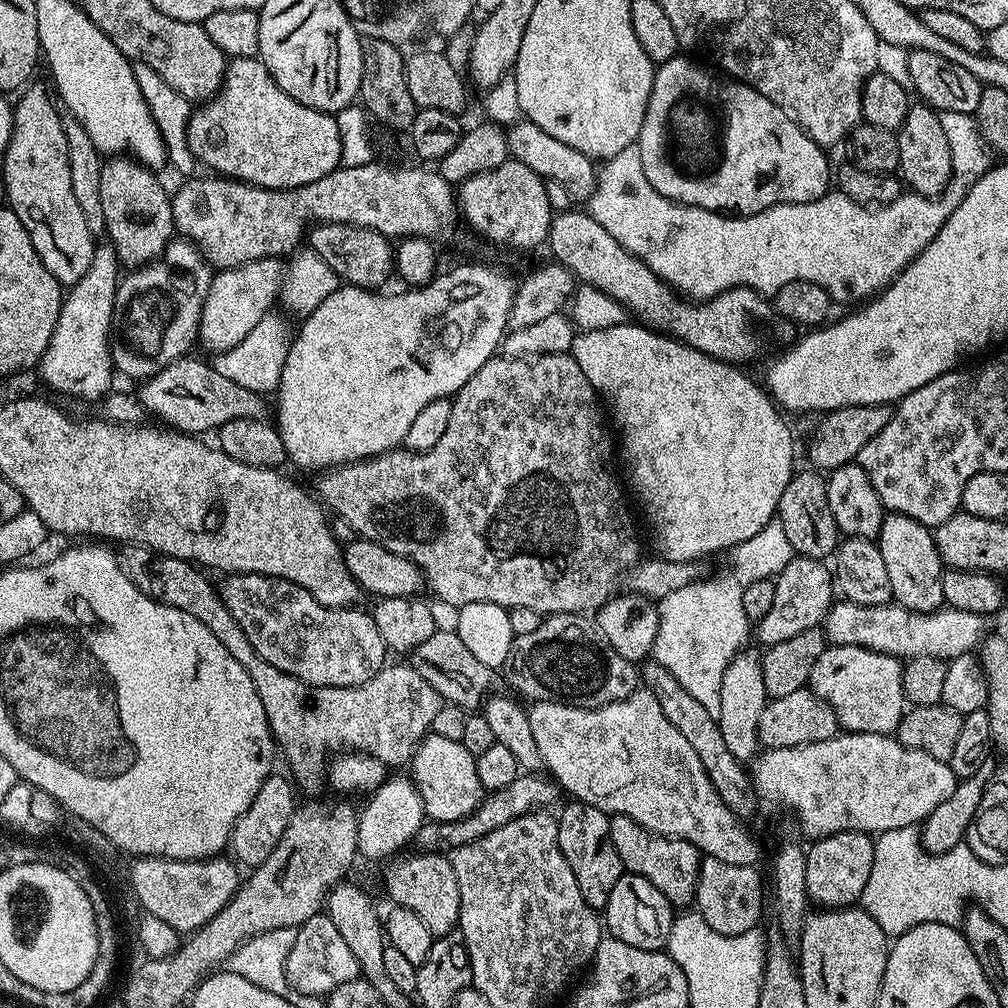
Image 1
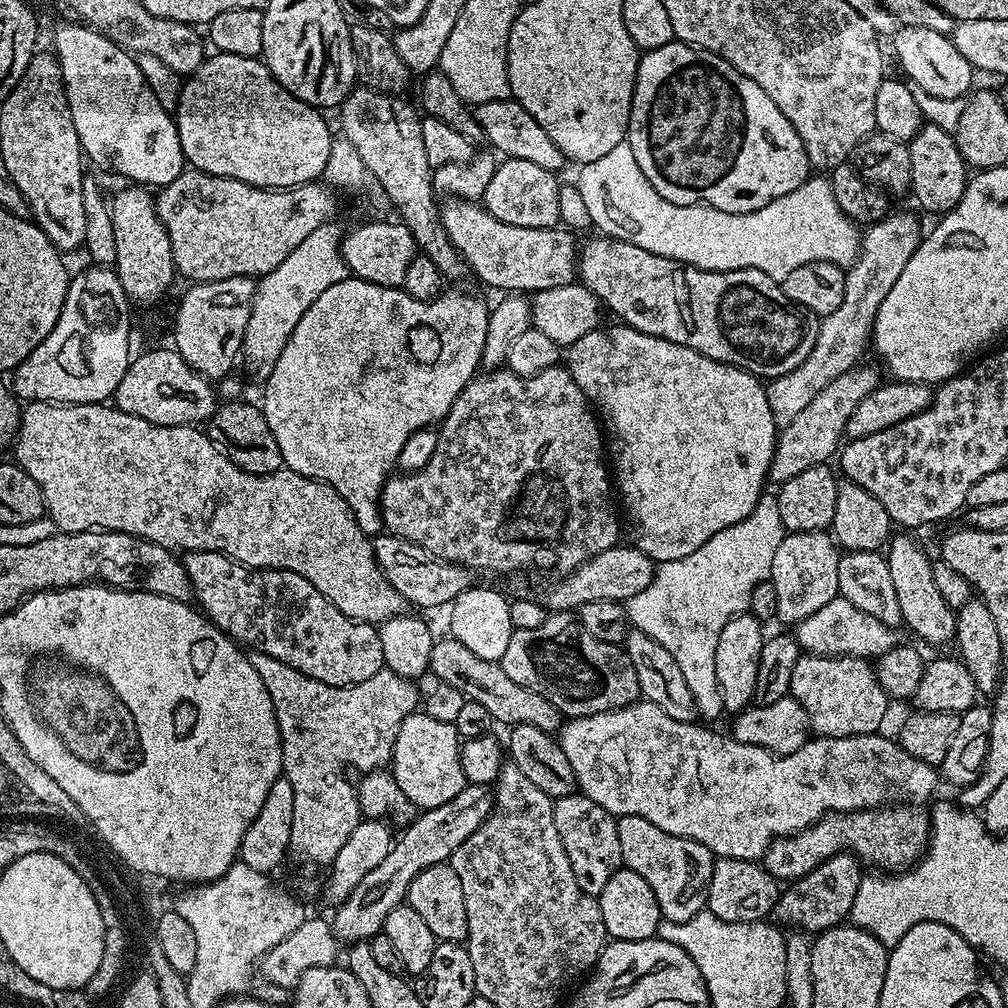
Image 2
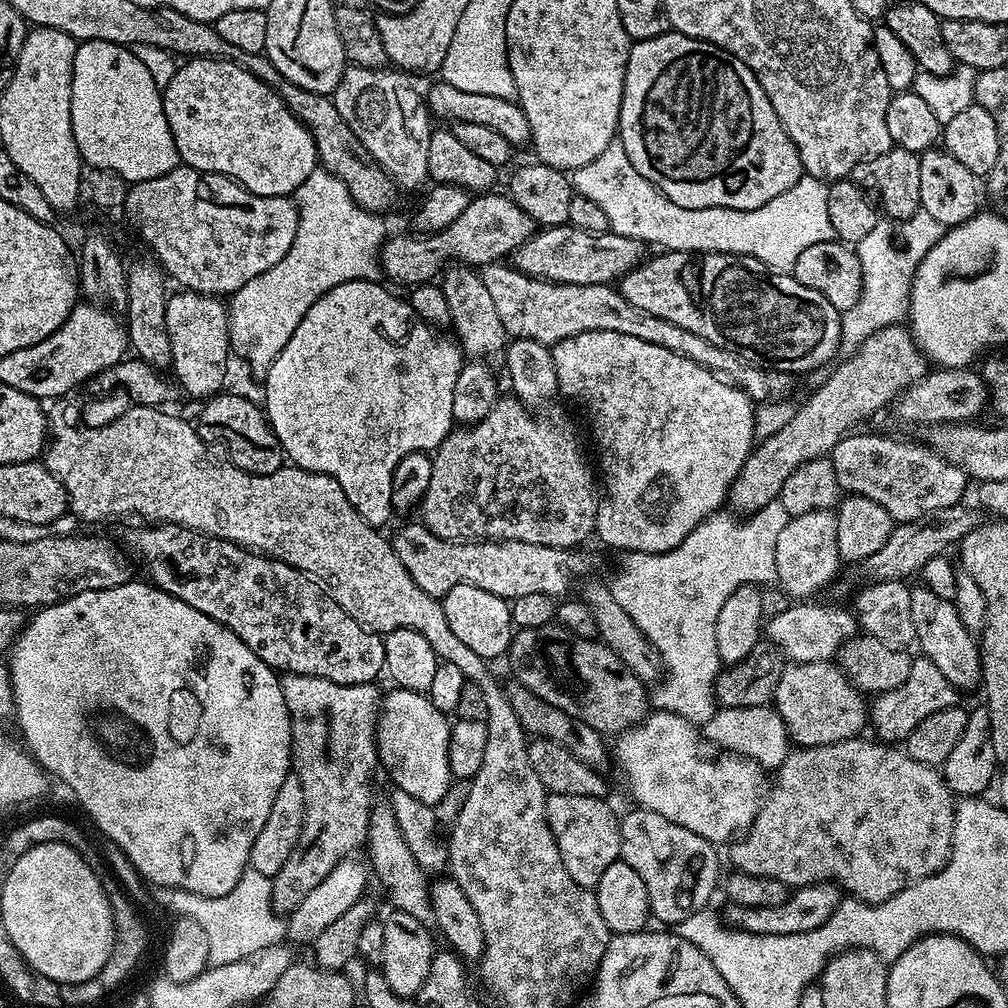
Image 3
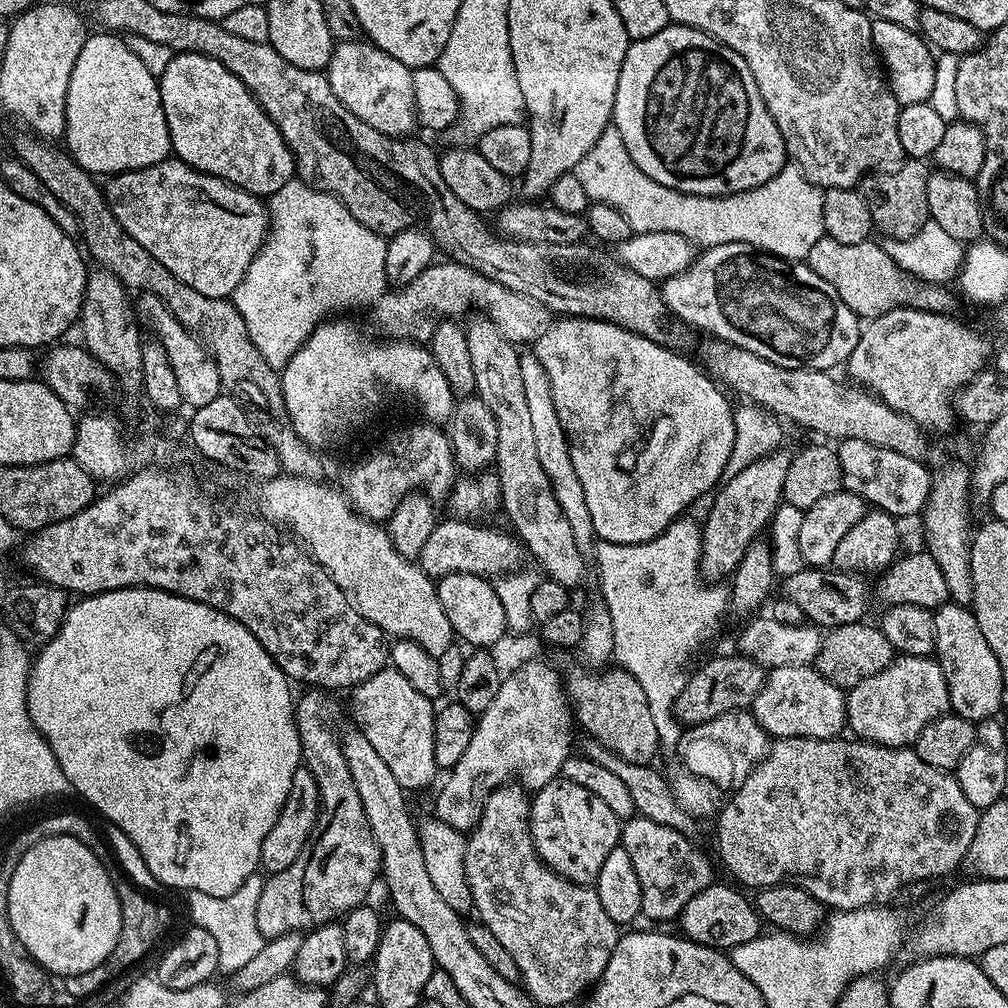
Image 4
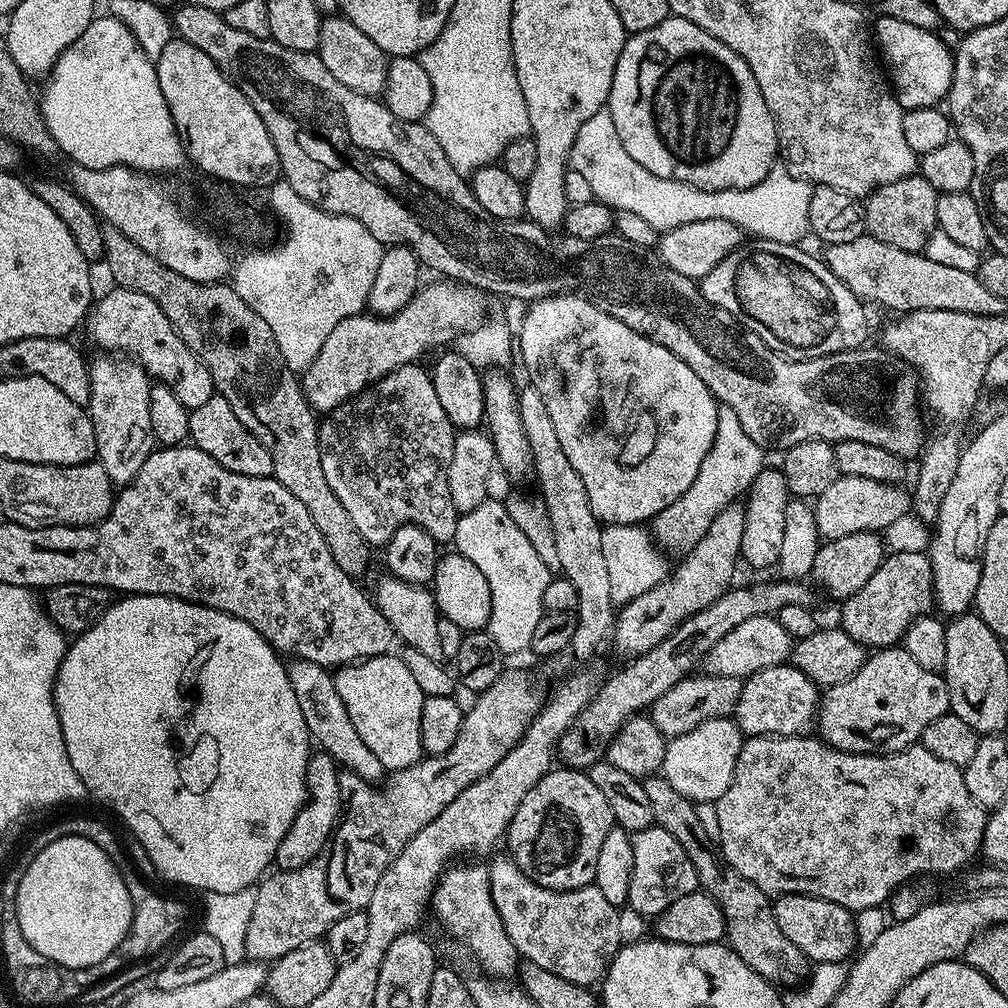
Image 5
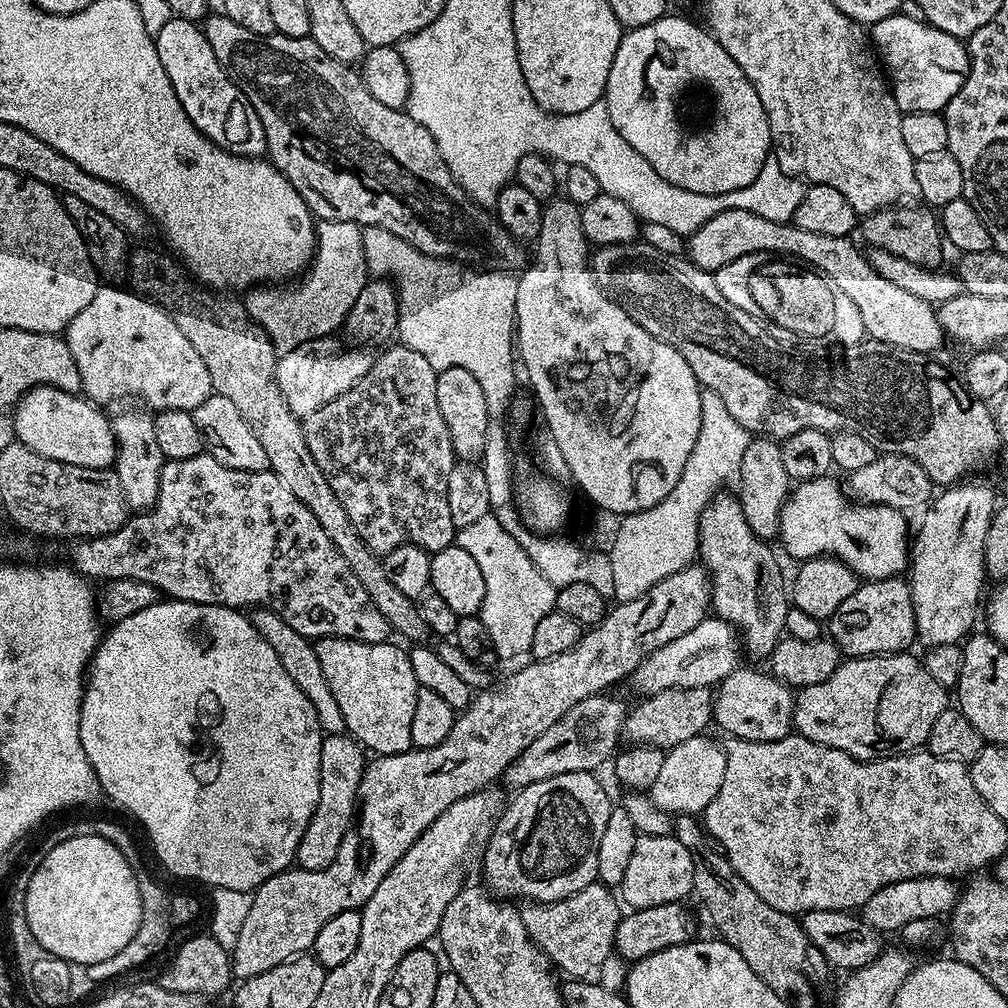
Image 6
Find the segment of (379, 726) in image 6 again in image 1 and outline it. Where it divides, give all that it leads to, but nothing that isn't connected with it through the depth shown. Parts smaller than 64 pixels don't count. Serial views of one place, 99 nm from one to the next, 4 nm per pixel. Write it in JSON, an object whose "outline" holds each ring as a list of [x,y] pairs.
{"outline":[[[425,736],[412,755],[411,768],[410,779],[422,798],[424,814],[429,821],[441,824],[460,820],[472,813],[486,795],[482,782],[478,782],[476,757],[458,740]]]}

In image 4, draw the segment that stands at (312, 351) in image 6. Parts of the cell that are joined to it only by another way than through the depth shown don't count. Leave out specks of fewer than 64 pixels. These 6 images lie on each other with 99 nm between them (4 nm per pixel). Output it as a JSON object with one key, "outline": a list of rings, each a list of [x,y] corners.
{"outline":[[[433,262],[429,268],[422,270],[422,274],[418,274],[418,278],[414,278],[414,282],[399,285],[376,301],[371,312],[385,337],[427,341],[441,320],[460,318],[467,308],[477,308],[480,311],[477,313],[492,322],[502,338],[517,346],[531,345],[548,327],[550,313],[546,306],[542,306],[542,302],[534,302],[534,298],[526,298],[526,294],[506,290],[502,282],[494,282],[470,270],[470,266],[455,262],[440,263]]]}

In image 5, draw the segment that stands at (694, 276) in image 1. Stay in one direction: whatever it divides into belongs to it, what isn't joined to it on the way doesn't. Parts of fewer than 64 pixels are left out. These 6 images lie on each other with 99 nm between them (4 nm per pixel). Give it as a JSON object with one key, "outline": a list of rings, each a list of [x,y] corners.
{"outline":[[[606,110],[582,122],[582,130],[578,130],[578,138],[574,138],[568,162],[571,171],[580,172],[585,178],[590,178],[590,190],[600,203],[616,212],[630,210],[630,214],[638,214],[638,218],[650,222],[650,226],[654,226],[661,233],[668,232],[674,226],[686,226],[686,222],[706,222],[706,218],[722,218],[726,222],[734,222],[749,237],[783,244],[799,245],[800,239],[804,235],[807,237],[810,232],[808,219],[813,185],[789,172],[787,167],[769,167],[766,178],[762,178],[762,182],[758,182],[752,188],[724,188],[720,192],[707,192],[698,186],[678,182],[674,178],[658,178],[658,174],[650,174],[646,166],[634,162],[634,158],[626,154],[626,146],[622,146],[622,138],[618,138],[618,129],[614,127],[614,118]]]}

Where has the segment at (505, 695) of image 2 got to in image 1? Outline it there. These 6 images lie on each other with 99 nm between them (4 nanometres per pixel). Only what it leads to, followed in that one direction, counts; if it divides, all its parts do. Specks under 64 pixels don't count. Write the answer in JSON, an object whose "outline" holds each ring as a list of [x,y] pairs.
{"outline":[[[438,630],[430,634],[430,638],[426,638],[425,642],[410,654],[410,663],[430,686],[434,686],[441,701],[456,704],[465,710],[476,710],[483,705],[493,691],[492,683],[497,676],[493,668],[478,662],[478,658],[470,654],[469,648],[462,643],[462,638],[458,638],[455,630]]]}

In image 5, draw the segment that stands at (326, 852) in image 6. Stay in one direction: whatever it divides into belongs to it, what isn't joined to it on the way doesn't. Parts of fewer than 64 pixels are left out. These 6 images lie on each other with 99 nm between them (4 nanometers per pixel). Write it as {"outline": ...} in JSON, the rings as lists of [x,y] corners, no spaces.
{"outline":[[[316,750],[309,755],[306,766],[306,786],[308,787],[308,799],[298,810],[294,822],[290,822],[290,830],[286,830],[286,838],[282,838],[282,842],[278,842],[274,864],[281,872],[298,870],[309,864],[318,853],[324,851],[328,847],[328,841],[336,831],[336,825],[342,815],[338,765],[330,753]]]}

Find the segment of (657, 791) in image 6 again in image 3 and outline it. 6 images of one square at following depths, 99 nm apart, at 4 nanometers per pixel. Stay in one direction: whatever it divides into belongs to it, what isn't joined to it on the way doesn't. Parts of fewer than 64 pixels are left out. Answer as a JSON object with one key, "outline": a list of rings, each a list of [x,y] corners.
{"outline":[[[766,704],[737,708],[717,707],[710,722],[702,726],[702,736],[709,745],[717,744],[720,747],[717,749],[725,753],[744,756],[765,770],[780,768],[790,751],[790,737],[782,718],[776,713],[775,707]]]}

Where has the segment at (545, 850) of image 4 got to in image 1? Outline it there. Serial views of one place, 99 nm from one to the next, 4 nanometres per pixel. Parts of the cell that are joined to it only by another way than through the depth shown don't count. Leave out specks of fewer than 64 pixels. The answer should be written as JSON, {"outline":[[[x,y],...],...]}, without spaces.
{"outline":[[[568,802],[558,812],[558,846],[570,862],[570,870],[574,870],[574,878],[578,878],[578,890],[582,890],[582,898],[592,908],[603,910],[610,898],[610,890],[614,890],[614,882],[625,871],[623,862],[618,858],[618,850],[614,850],[614,841],[610,839],[609,813],[598,810],[589,804]]]}

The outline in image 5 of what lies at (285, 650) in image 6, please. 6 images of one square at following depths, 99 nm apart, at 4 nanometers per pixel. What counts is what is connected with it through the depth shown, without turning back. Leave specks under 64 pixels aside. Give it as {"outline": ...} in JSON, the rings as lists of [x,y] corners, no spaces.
{"outline":[[[289,659],[286,664],[290,686],[294,690],[294,698],[298,698],[298,706],[302,709],[302,718],[306,718],[306,730],[314,741],[317,749],[332,755],[341,769],[353,772],[369,782],[383,781],[386,770],[374,753],[362,742],[358,730],[354,730],[354,722],[350,722],[350,714],[339,696],[338,690],[332,681],[333,673],[314,662]]]}

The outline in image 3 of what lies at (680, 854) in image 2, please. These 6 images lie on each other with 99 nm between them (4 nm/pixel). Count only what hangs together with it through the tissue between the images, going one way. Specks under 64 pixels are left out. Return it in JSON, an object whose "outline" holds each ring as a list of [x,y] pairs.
{"outline":[[[633,807],[633,812],[628,812],[619,817],[620,822],[620,859],[626,862],[626,866],[630,866],[630,870],[638,873],[638,878],[642,878],[643,884],[646,886],[646,894],[650,898],[650,913],[659,918],[665,926],[678,926],[686,918],[690,918],[690,914],[695,912],[703,912],[709,907],[708,899],[712,896],[712,891],[717,891],[720,876],[720,860],[716,857],[718,852],[717,845],[711,844],[706,838],[702,838],[698,834],[694,834],[694,830],[686,830],[686,826],[678,826],[678,822],[670,822],[670,818],[662,818],[662,814],[654,814],[654,810],[649,808]]]}

